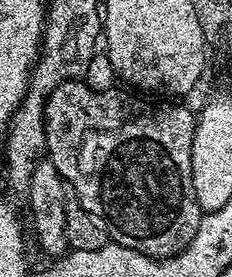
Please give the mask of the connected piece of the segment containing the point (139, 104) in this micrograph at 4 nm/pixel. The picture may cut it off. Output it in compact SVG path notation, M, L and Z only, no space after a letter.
M72 80L59 84L51 96L46 101L45 106L45 132L46 132L46 151L48 161L55 164L55 168L65 179L68 189L72 191L78 202L92 218L97 219L102 226L109 232L110 239L116 245L123 248L131 248L135 252L145 254L149 258L158 260L163 258L174 258L179 252L183 252L191 240L195 240L195 232L199 232L203 213L199 204L196 202L195 191L192 187L191 176L191 150L192 141L195 139L196 124L198 115L187 107L180 106L177 100L157 100L161 102L148 102L148 97L139 96L136 93L124 94L118 88L107 91L93 90L83 80Z

